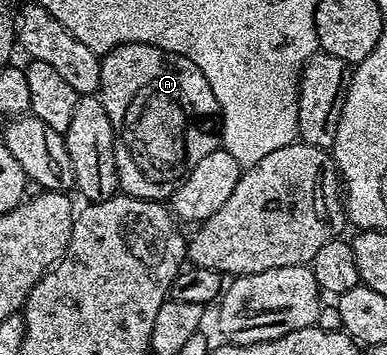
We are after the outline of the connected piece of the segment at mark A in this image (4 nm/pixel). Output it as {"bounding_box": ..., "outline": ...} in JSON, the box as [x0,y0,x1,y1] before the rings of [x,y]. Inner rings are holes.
{"bounding_box":[99,43,219,201],"outline":[[[124,43],[101,56],[101,90],[99,98],[113,126],[113,156],[117,162],[120,190],[136,199],[165,201],[177,191],[177,184],[219,147],[219,116],[217,104],[207,77],[187,57],[159,49],[146,43]]]}

